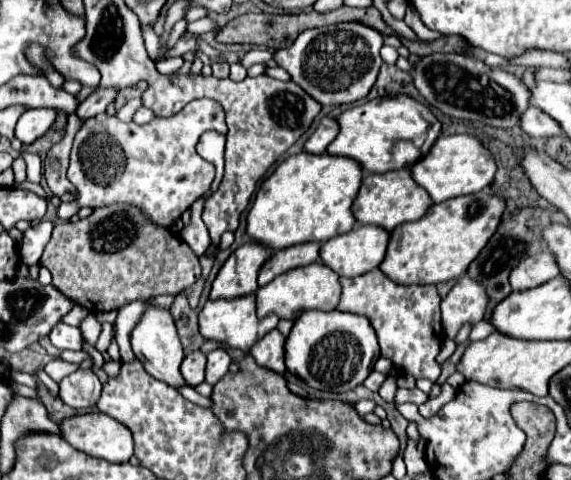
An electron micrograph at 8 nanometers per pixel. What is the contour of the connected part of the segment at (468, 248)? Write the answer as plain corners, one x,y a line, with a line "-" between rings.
488,188
432,204
422,220
400,224
390,234
386,256
378,268
396,284
438,284
458,278
496,232
502,212
504,200

